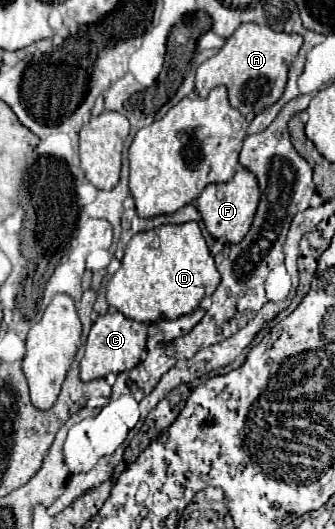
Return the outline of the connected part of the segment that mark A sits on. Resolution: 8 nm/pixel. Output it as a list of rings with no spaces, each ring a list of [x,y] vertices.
[[[242,24],[222,46],[218,54],[202,62],[196,70],[196,94],[200,98],[206,98],[208,92],[216,86],[226,86],[228,88],[228,100],[230,106],[242,112],[244,116],[250,112],[260,112],[262,98],[270,94],[274,88],[276,80],[286,82],[288,68],[296,60],[296,54],[302,46],[302,36],[298,34],[282,34],[274,32],[268,26],[258,26],[258,24]]]

